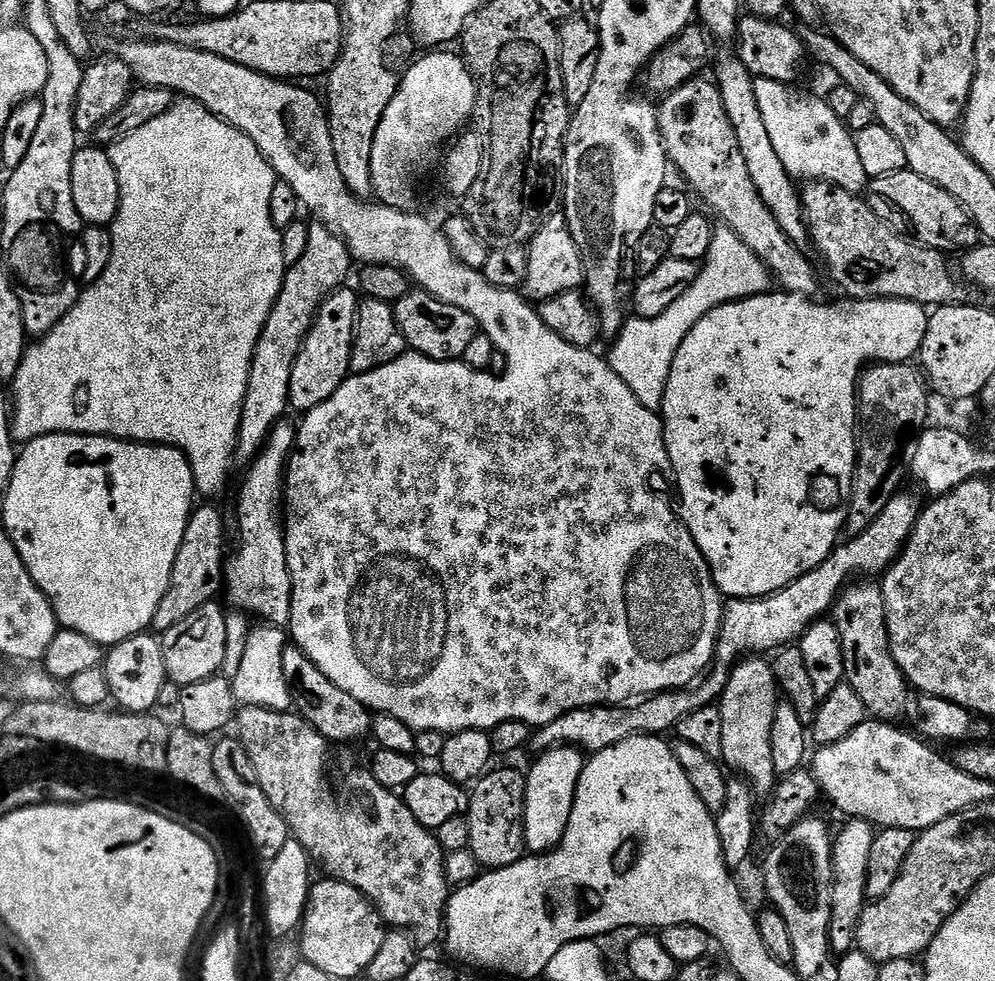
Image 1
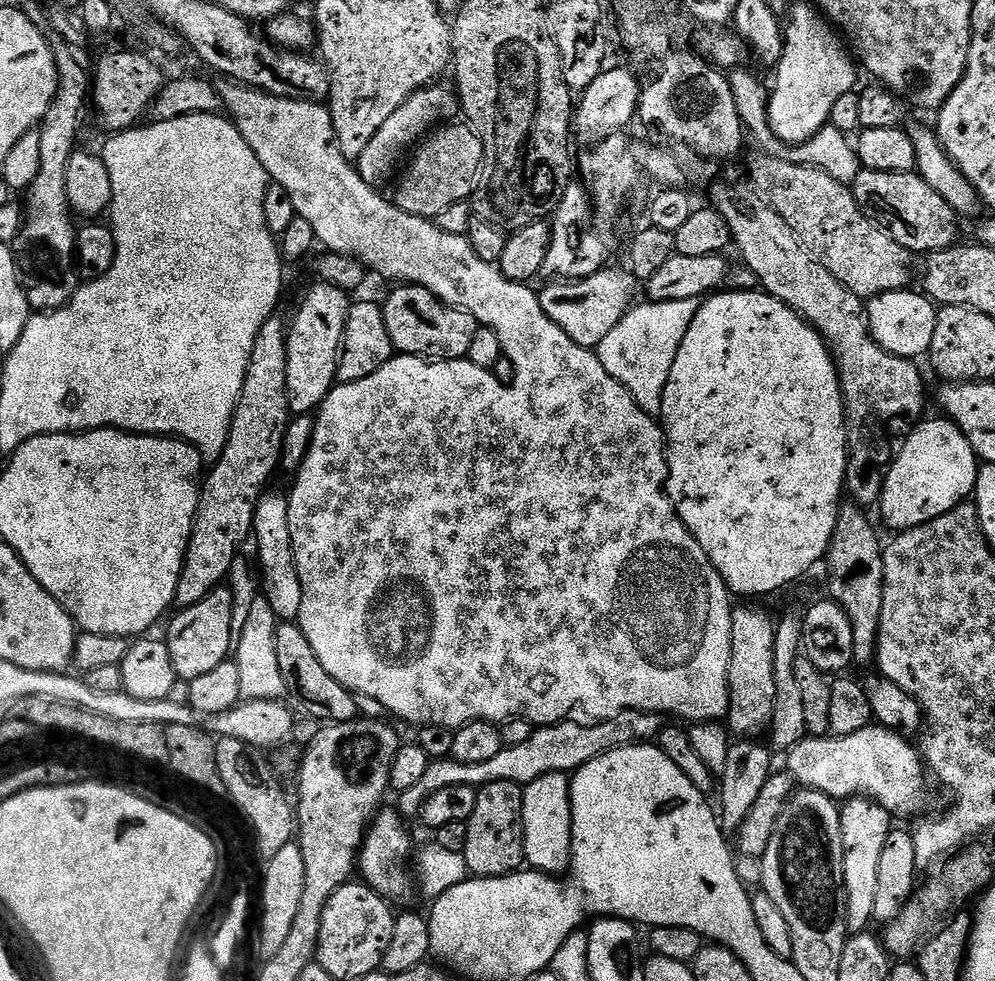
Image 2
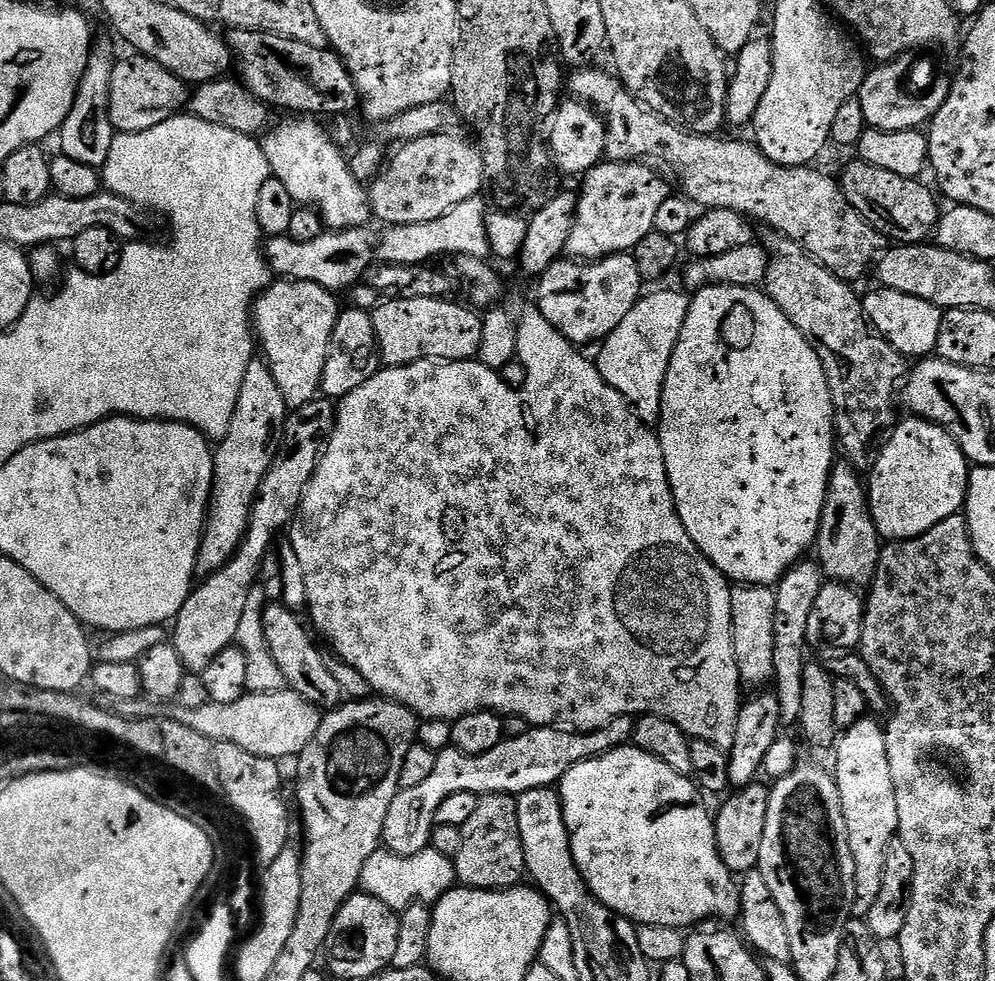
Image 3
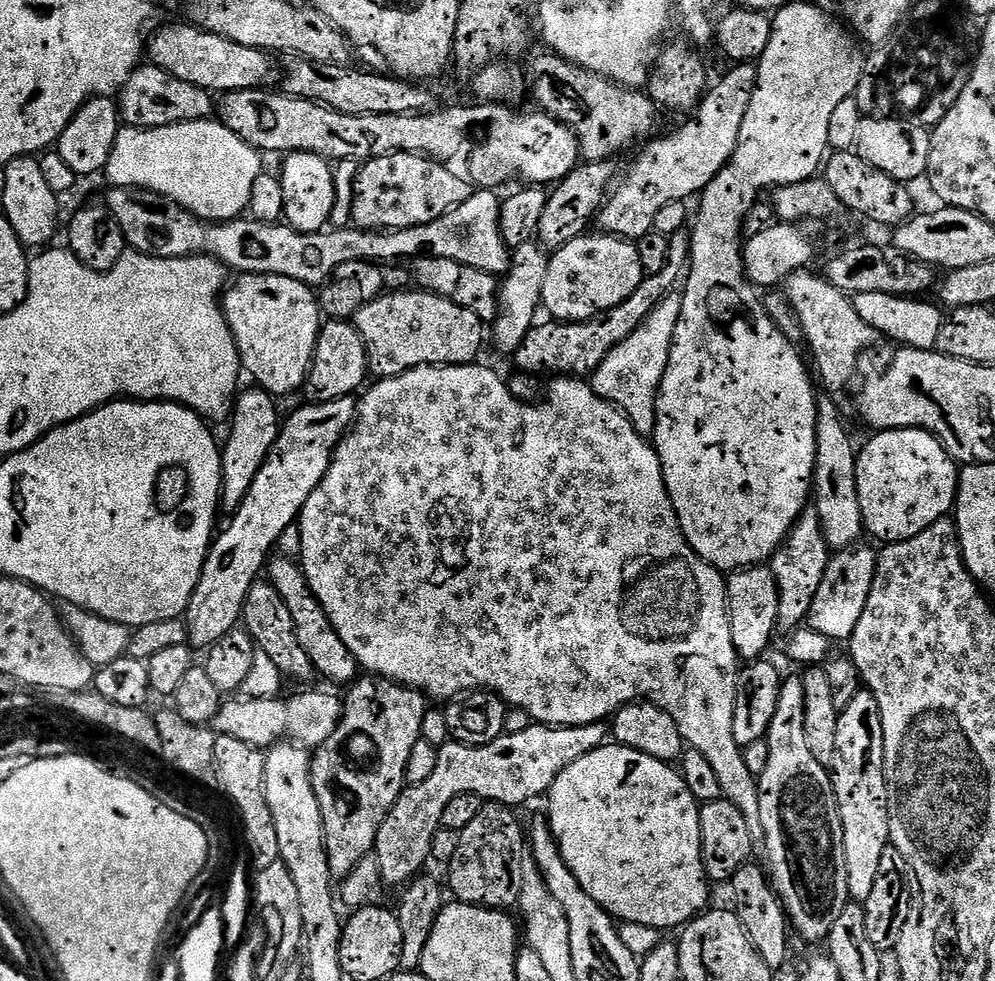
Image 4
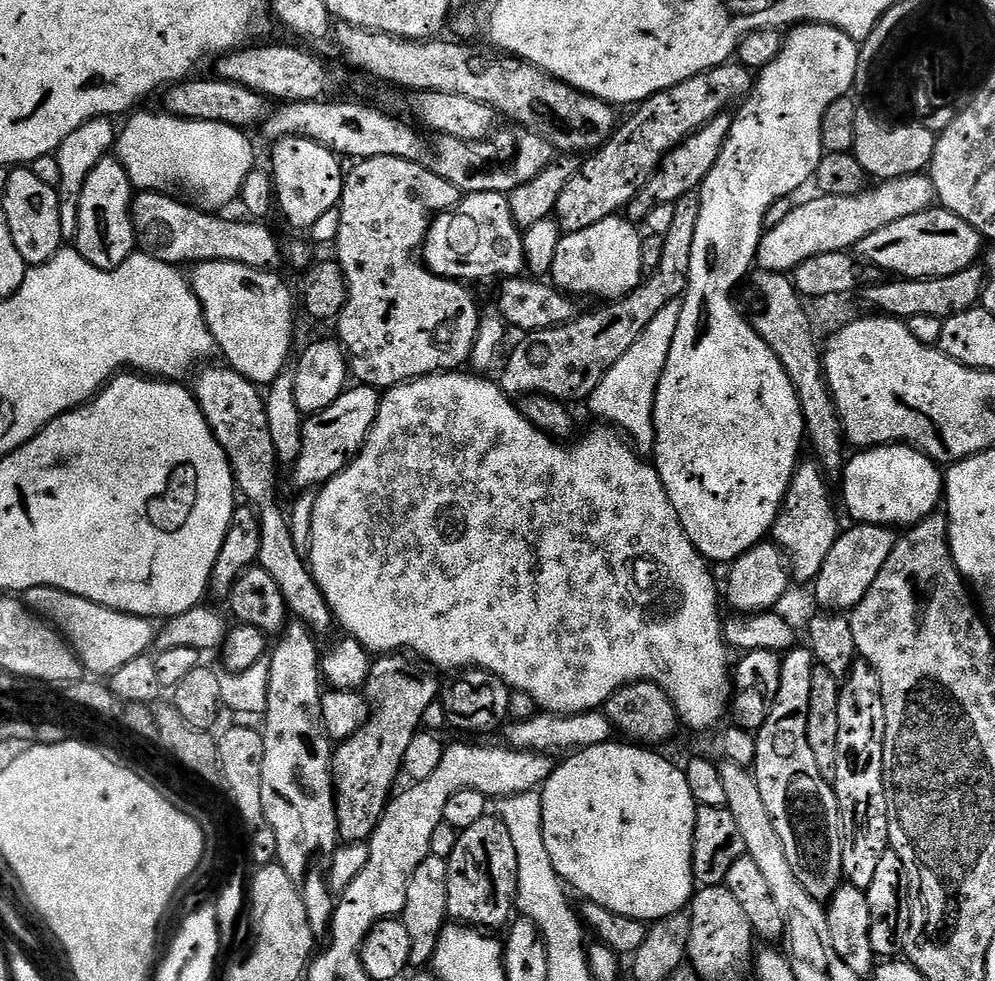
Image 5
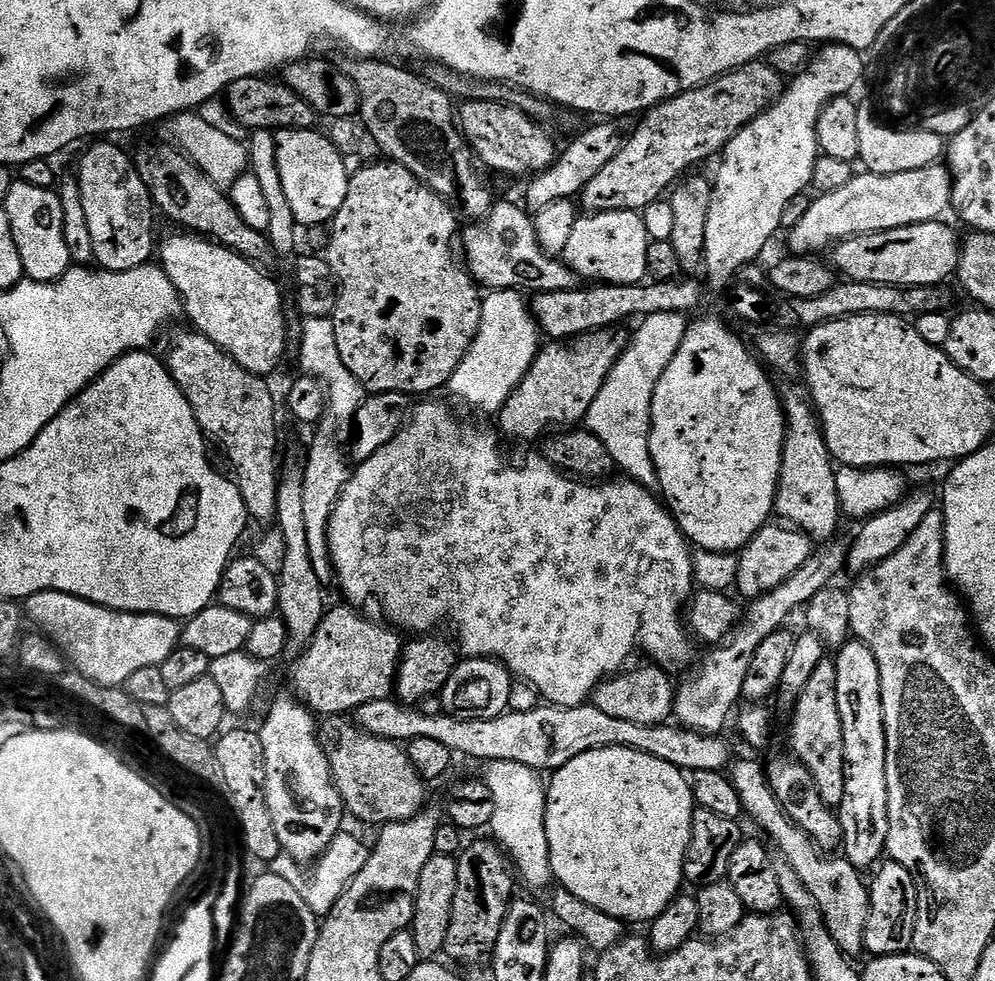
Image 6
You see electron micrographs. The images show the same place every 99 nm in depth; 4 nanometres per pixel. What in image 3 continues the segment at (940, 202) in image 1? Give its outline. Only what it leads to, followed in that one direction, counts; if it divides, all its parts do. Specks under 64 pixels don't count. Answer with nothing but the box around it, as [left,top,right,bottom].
[838,158,942,244]

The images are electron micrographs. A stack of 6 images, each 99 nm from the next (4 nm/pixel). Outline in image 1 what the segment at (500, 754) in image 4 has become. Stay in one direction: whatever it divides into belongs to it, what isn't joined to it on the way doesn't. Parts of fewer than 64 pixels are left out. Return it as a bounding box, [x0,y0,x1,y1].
[531,490,922,754]

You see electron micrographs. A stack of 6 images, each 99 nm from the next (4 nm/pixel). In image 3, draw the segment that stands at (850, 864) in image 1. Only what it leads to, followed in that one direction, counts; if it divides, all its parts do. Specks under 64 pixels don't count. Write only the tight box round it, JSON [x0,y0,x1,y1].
[834,718,898,917]

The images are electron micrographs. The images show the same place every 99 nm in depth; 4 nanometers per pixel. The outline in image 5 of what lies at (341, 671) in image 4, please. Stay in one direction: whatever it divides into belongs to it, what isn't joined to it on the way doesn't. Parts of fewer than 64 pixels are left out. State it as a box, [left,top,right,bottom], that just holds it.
[194,367,334,634]

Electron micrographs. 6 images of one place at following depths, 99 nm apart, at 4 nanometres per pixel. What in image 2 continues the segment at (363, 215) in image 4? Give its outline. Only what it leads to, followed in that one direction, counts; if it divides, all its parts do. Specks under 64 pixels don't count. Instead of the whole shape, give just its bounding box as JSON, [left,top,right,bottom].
[394,123,484,218]

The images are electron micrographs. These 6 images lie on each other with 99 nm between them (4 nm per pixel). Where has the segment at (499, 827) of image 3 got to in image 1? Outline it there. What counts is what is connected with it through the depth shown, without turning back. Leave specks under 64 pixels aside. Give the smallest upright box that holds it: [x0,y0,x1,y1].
[466,768,528,870]

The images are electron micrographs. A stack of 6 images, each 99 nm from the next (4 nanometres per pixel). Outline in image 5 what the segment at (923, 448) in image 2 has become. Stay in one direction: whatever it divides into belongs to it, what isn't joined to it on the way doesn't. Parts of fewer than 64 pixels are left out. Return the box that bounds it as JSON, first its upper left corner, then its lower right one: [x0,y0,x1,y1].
[840,444,946,528]

